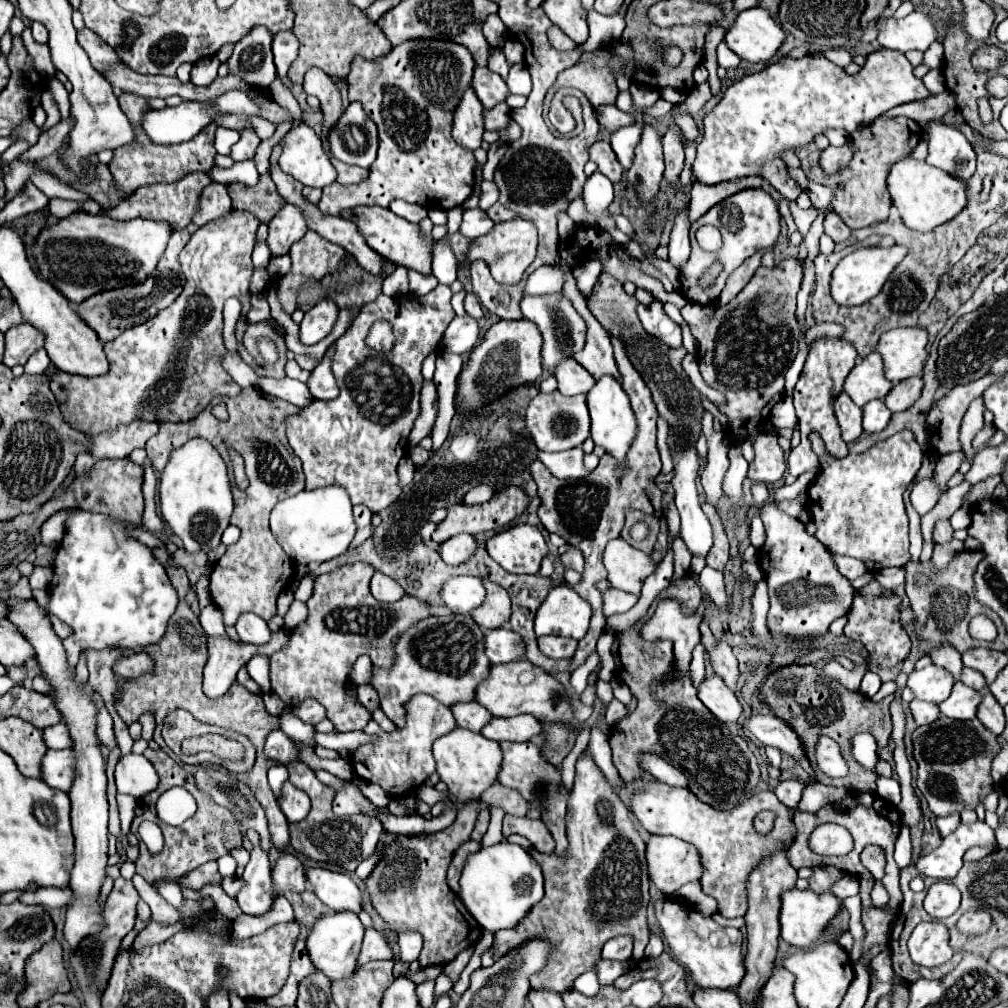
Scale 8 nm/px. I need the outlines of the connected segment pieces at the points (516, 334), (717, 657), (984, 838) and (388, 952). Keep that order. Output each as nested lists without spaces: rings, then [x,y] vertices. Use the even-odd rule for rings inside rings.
[[[498,320],[492,324],[484,340],[470,352],[470,358],[458,378],[458,404],[462,410],[476,410],[510,388],[536,382],[542,374],[542,336],[530,320]]]
[[[718,640],[714,650],[706,652],[706,654],[710,656],[710,664],[712,664],[714,672],[718,676],[722,676],[722,680],[730,690],[736,690],[736,680],[738,680],[740,672],[738,672],[738,660],[732,654],[732,648],[726,642]]]
[[[986,822],[960,824],[958,830],[944,838],[934,852],[920,856],[916,868],[930,878],[952,880],[963,866],[964,853],[972,846],[986,846],[992,852],[998,850],[994,830]]]
[[[366,930],[364,944],[360,952],[360,964],[368,964],[372,960],[392,960],[394,952],[392,946],[386,942],[386,938],[376,930]]]

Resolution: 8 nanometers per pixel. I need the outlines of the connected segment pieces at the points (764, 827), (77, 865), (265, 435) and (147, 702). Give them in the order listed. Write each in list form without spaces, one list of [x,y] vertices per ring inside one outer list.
[[[760,812],[760,814],[756,816],[754,824],[756,824],[756,830],[758,830],[760,834],[768,834],[768,832],[772,830],[772,812]]]
[[[8,600],[10,612],[8,620],[20,628],[20,632],[28,638],[28,642],[36,650],[36,660],[44,672],[44,678],[52,684],[54,692],[52,698],[58,706],[58,710],[64,716],[64,722],[70,728],[70,734],[74,738],[74,750],[78,756],[78,768],[76,768],[76,780],[70,790],[72,800],[72,834],[74,834],[74,866],[70,872],[70,884],[72,890],[72,902],[68,904],[66,912],[66,926],[64,926],[64,938],[68,940],[70,948],[76,950],[78,944],[96,932],[104,928],[104,902],[100,900],[100,888],[106,878],[106,866],[108,866],[108,800],[106,800],[106,772],[104,772],[104,758],[98,748],[98,736],[96,736],[96,708],[90,698],[88,686],[76,686],[74,672],[68,670],[66,664],[66,650],[62,646],[62,640],[56,636],[56,632],[50,626],[50,620],[46,618],[44,610],[38,606],[36,600]]]
[[[242,390],[240,396],[224,398],[224,402],[228,404],[228,420],[214,418],[212,408],[218,404],[216,398],[192,422],[160,424],[158,434],[152,436],[146,444],[146,454],[152,466],[162,472],[174,448],[182,446],[190,438],[200,436],[206,438],[212,446],[216,446],[226,464],[230,464],[228,448],[234,448],[244,458],[250,486],[246,490],[238,490],[238,486],[232,482],[234,514],[230,520],[230,524],[238,526],[242,534],[240,540],[228,546],[226,554],[214,564],[210,574],[210,598],[222,610],[226,626],[234,626],[238,616],[244,612],[254,612],[268,622],[272,616],[276,616],[278,594],[288,586],[294,576],[294,564],[270,534],[268,518],[276,502],[304,490],[302,464],[286,442],[286,418],[298,414],[300,408],[286,400],[256,390]]]
[[[156,546],[152,548],[152,554],[156,556],[156,560],[166,568],[168,572],[168,578],[172,582],[172,586],[176,588],[178,596],[180,596],[180,604],[174,612],[174,616],[170,618],[168,622],[168,630],[164,634],[164,638],[158,642],[158,644],[152,644],[148,646],[144,652],[148,652],[154,660],[154,670],[142,678],[138,678],[136,682],[126,682],[122,686],[122,700],[116,704],[116,710],[120,714],[120,718],[126,722],[126,724],[132,724],[140,718],[142,712],[154,712],[156,716],[156,728],[154,731],[153,739],[172,759],[180,764],[187,772],[195,773],[198,769],[196,765],[184,764],[177,759],[174,753],[167,747],[164,739],[161,736],[164,718],[172,712],[172,710],[188,710],[196,720],[200,722],[210,722],[210,724],[216,724],[216,726],[224,726],[224,728],[230,728],[230,730],[236,730],[240,734],[246,734],[252,744],[256,746],[256,752],[260,754],[256,758],[256,766],[250,770],[250,772],[244,772],[244,774],[236,774],[236,778],[240,782],[244,782],[252,794],[256,796],[258,802],[266,802],[270,796],[272,796],[272,790],[268,786],[268,780],[266,780],[266,772],[270,768],[270,760],[266,760],[262,756],[262,746],[264,746],[264,724],[280,724],[278,716],[270,716],[262,704],[262,698],[248,692],[244,686],[240,684],[234,684],[234,688],[230,688],[224,696],[212,700],[208,696],[204,696],[202,692],[202,668],[205,667],[208,659],[208,647],[207,637],[204,636],[204,630],[198,622],[198,616],[190,610],[190,606],[186,604],[184,596],[188,594],[190,590],[190,582],[188,582],[188,576],[186,576],[186,570],[184,568],[172,568],[168,564],[170,556],[166,552],[164,546]]]

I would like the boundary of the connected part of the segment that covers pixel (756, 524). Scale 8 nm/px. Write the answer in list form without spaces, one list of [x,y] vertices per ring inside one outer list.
[[[754,516],[750,522],[750,542],[754,548],[760,548],[764,544],[764,526],[758,516]]]

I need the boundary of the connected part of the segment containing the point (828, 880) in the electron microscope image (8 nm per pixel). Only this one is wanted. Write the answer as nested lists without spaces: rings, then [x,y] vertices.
[[[816,866],[814,868],[814,876],[808,882],[810,882],[810,888],[816,894],[822,894],[822,892],[830,892],[832,884],[838,882],[842,876],[844,874],[834,866]]]

